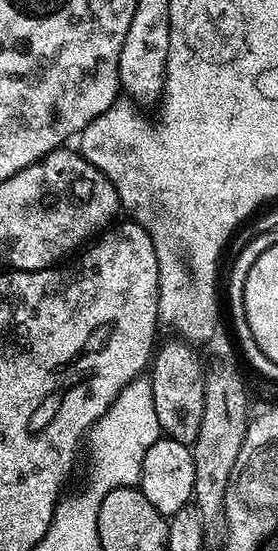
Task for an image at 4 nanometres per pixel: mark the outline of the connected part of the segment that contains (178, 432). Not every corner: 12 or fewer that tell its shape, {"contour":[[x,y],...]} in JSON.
{"contour":[[174,340],[149,383],[162,434],[192,447],[204,417],[204,362]]}

